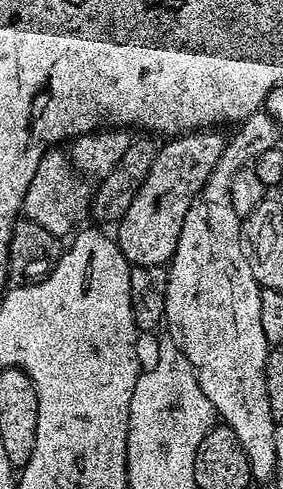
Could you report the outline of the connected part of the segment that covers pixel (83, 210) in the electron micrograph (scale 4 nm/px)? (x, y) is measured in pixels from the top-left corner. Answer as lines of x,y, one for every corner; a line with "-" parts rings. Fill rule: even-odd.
62,149
48,150
41,164
37,164
37,172
33,172
33,184
29,184
29,192
25,192
22,213
26,221
39,224
41,228
45,228
45,232
56,236
64,236
63,234
67,233
70,235
80,225
78,222
83,217
86,219
89,214
93,190
86,184
88,185

